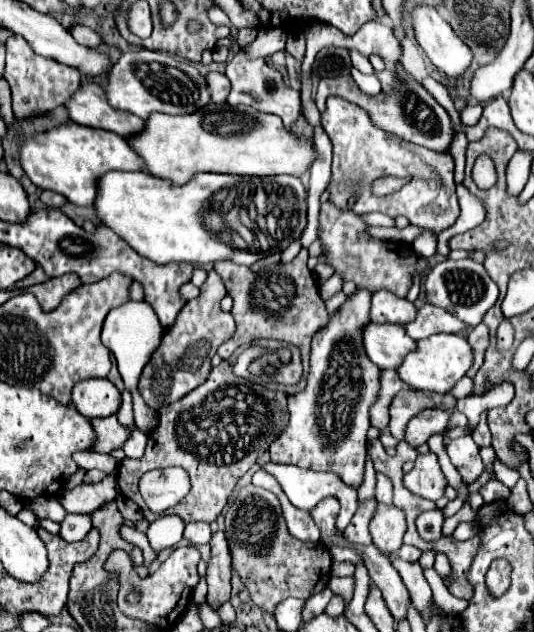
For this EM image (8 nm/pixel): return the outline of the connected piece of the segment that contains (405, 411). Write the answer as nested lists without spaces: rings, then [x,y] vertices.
[[[404,389],[400,393],[396,393],[396,397],[390,403],[390,433],[402,441],[404,439],[404,427],[406,423],[426,411],[426,409],[446,409],[446,411],[454,411],[456,409],[456,399],[450,393],[432,393],[432,391],[412,391],[412,389]]]

